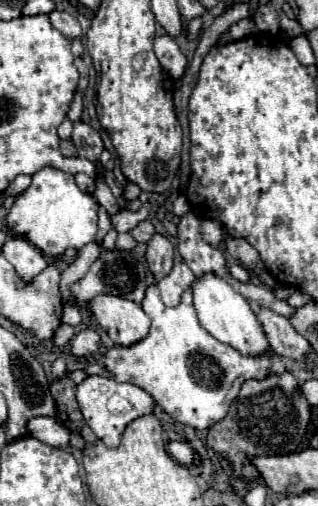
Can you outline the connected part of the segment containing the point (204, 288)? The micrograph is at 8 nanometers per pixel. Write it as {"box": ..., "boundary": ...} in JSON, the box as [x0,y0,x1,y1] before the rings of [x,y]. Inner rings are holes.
{"box":[192,272,270,354],"boundary":[[[212,272],[198,276],[192,282],[192,294],[194,294],[194,308],[198,312],[200,326],[210,332],[216,340],[240,350],[242,354],[268,354],[270,346],[264,338],[264,332],[260,330],[260,324],[256,320],[256,314],[252,312],[248,300],[238,294],[232,284],[228,284],[226,278],[216,276]]]}

